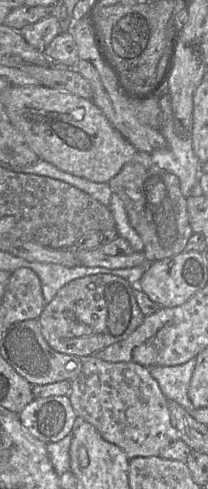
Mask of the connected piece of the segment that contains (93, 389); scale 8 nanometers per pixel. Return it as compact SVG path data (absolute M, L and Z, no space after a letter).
M96 355L81 359L81 372L71 382L68 395L77 417L92 424L105 440L120 447L129 460L135 457L159 456L164 448L180 439L177 429L171 423L168 400L151 375L149 367L135 362L107 362Z

